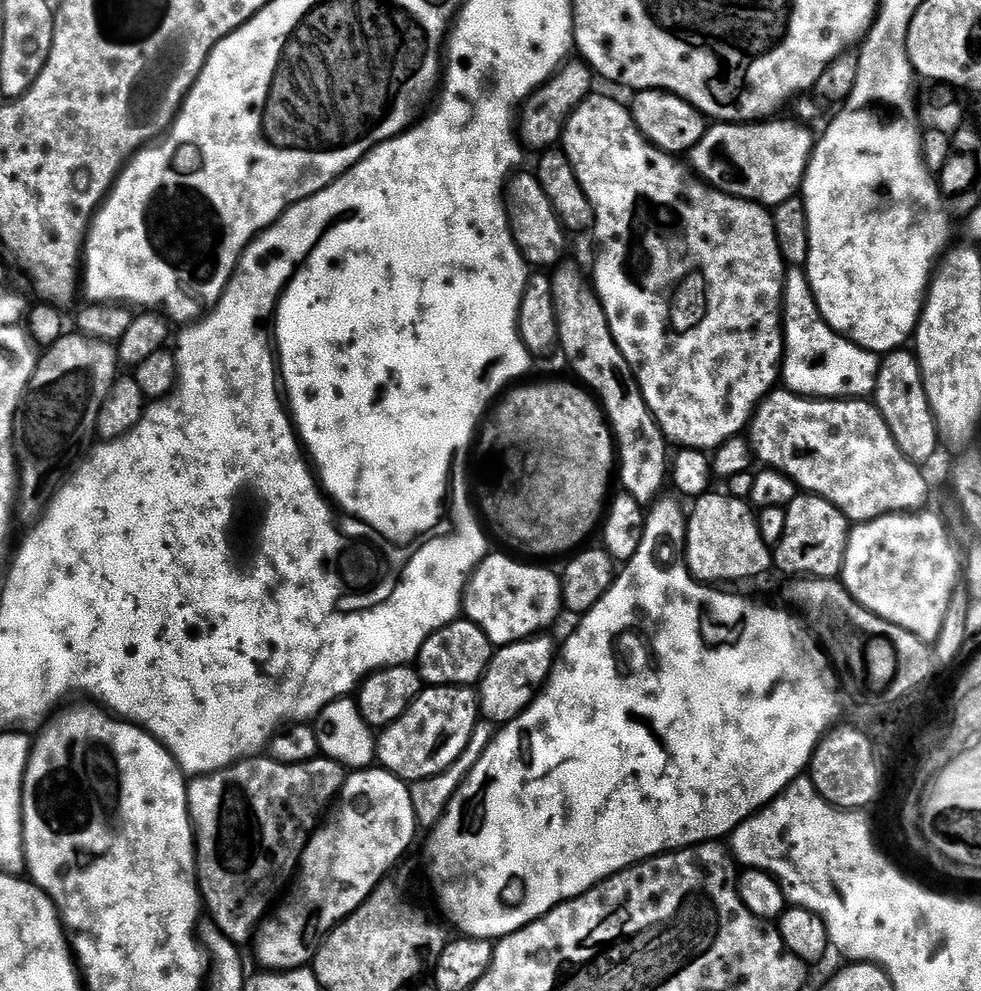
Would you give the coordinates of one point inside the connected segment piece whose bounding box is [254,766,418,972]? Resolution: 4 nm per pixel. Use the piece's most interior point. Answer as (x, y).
(373, 822)

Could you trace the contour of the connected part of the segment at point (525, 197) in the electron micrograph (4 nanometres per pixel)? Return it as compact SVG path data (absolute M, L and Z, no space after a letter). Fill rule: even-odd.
M531 171L523 172L513 175L510 180L512 236L533 269L552 270L565 259L564 251L568 248L570 236L554 206L550 206L550 198L546 198L546 190L542 190L538 178Z

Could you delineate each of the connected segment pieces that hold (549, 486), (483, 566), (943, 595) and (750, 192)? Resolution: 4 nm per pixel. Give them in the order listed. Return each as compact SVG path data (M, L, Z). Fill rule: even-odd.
M552 380L549 384L525 383L523 386L513 387L511 391L491 409L490 415L487 417L486 423L479 433L478 443L474 448L475 503L478 505L483 519L487 521L487 523L489 520L489 522L496 527L497 534L500 535L510 547L517 548L517 550L512 549L517 553L529 552L532 556L560 556L563 552L569 551L568 553L571 553L573 550L579 549L581 545L585 543L583 540L586 539L595 528L597 531L598 525L605 515L606 505L610 500L608 483L614 480L614 465L618 460L618 453L614 447L612 429L608 427L604 409L600 407L596 397L581 387L579 383L571 383L572 384L563 384L560 380Z
M485 556L464 589L463 615L473 620L494 646L517 644L519 640L543 633L562 609L561 577L548 568L535 568L512 556Z
M928 511L893 512L891 516L879 516L865 524L856 524L848 534L842 583L844 589L866 610L886 618L886 622L902 626L902 630L910 630L910 634L918 638L935 642L942 630L950 598L962 576L962 556L956 553L948 537L943 518L936 512Z
M780 119L713 123L692 148L692 171L719 192L743 200L753 200L769 210L777 208L780 203L795 197L801 191L814 147L814 132L812 136L808 126L795 119Z

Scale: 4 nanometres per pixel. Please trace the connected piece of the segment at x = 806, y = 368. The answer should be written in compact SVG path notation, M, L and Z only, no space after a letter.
M789 267L784 274L784 362L782 365L782 384L789 392L797 392L800 396L811 396L821 400L858 400L868 398L875 393L876 383L878 382L878 370L880 369L881 357L875 352L866 350L862 346L855 344L853 340L848 340L833 328L822 318L818 310L816 300L812 296L812 287L808 281L807 271L803 267Z

